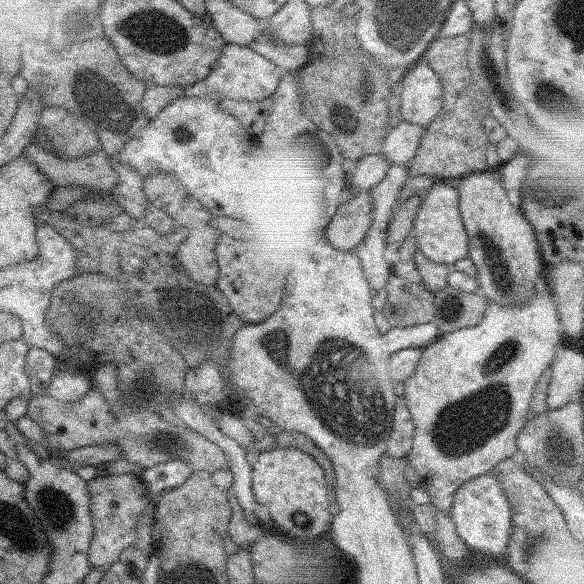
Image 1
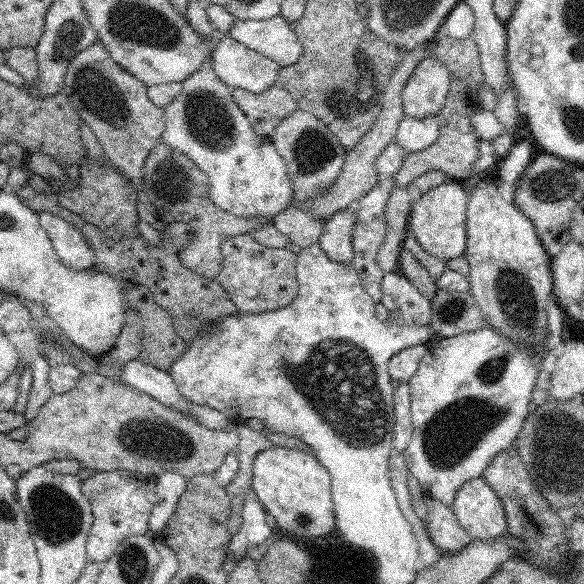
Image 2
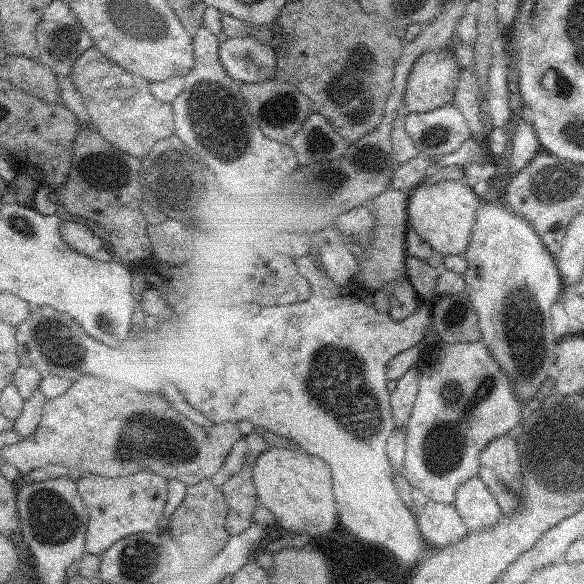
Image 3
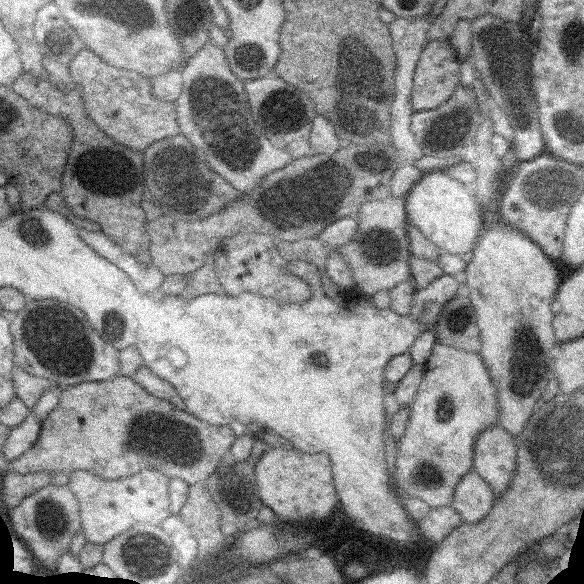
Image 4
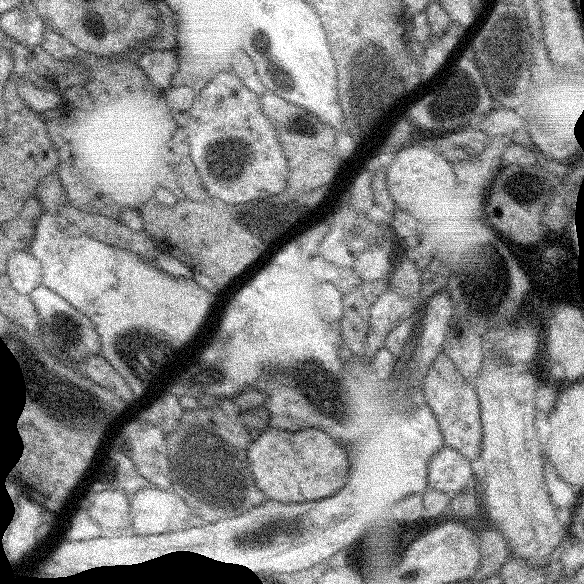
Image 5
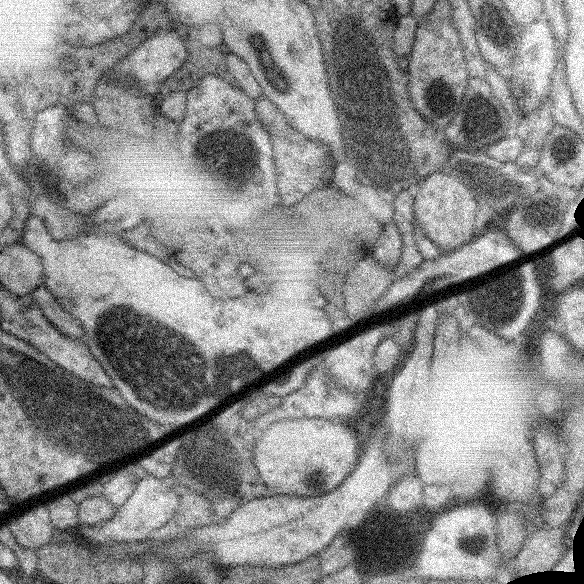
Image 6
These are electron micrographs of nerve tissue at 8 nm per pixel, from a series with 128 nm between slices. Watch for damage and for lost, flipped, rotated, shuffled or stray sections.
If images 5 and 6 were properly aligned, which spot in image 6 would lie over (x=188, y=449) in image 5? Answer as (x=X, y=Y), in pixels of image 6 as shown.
(x=196, y=447)

